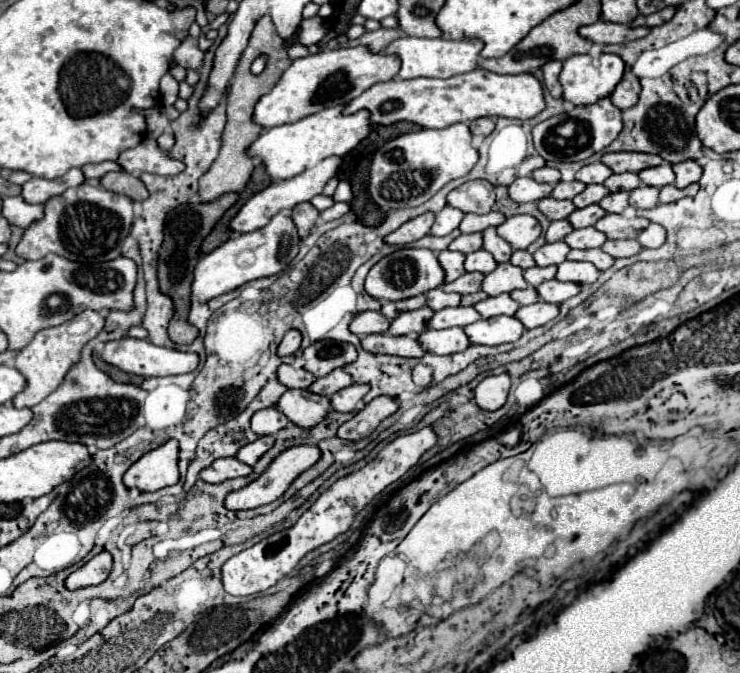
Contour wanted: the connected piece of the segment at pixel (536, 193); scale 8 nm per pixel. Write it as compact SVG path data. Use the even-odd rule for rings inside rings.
M520 177L508 187L508 195L516 203L526 203L526 201L540 201L544 197L550 197L552 185L550 183L538 183L532 177Z

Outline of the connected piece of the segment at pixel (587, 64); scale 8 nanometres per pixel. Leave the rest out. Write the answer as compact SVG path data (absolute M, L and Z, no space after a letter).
M602 53L598 59L590 55L572 55L570 59L564 61L564 69L560 73L560 83L562 83L562 99L570 101L572 105L592 105L598 99L610 97L618 81L622 79L624 73L624 61L618 55L608 55Z

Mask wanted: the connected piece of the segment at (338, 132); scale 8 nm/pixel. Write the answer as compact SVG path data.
M328 107L322 109L310 117L304 117L296 123L264 129L260 137L248 147L248 157L258 157L266 173L270 175L272 181L284 181L300 175L302 171L310 169L318 161L338 155L344 157L348 151L352 151L366 135L370 133L370 121L368 121L368 111L360 111L354 115L344 115L342 107Z

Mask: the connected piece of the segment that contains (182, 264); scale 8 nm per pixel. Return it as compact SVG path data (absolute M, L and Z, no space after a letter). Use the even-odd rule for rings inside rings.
M228 193L212 203L196 203L196 205L180 205L172 213L168 213L164 223L164 243L158 253L158 283L160 291L168 297L172 297L174 303L174 317L168 325L168 335L174 343L192 343L198 337L198 329L192 327L186 317L190 309L190 285L192 285L192 273L200 259L200 245L204 237L212 231L216 221L224 215L228 207L236 203L238 195Z

